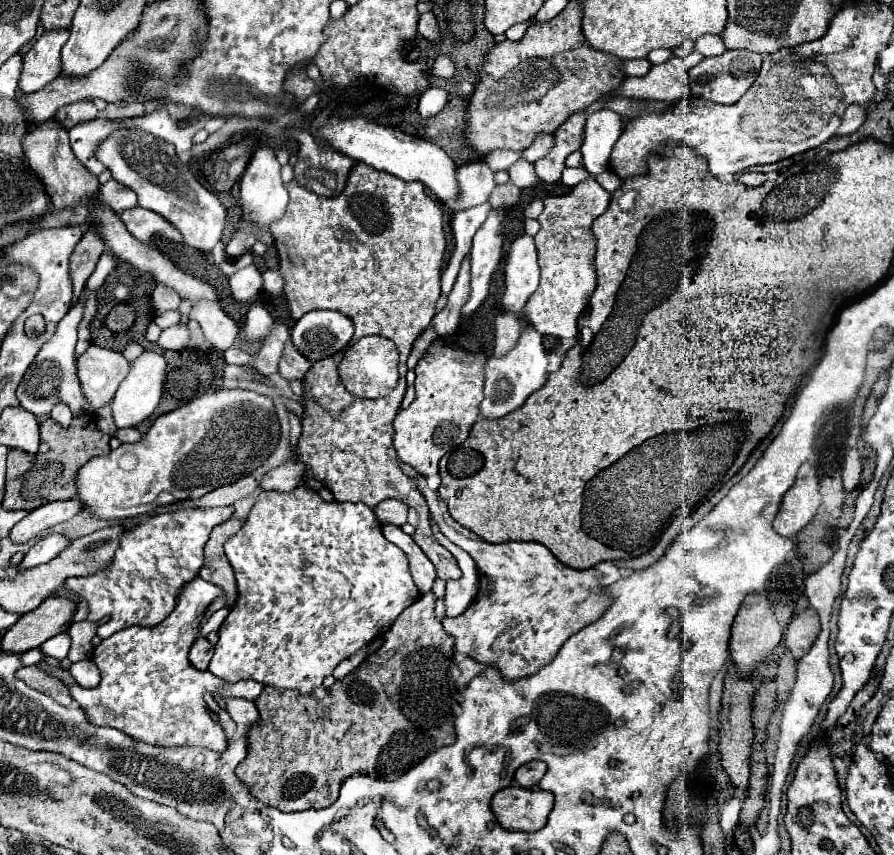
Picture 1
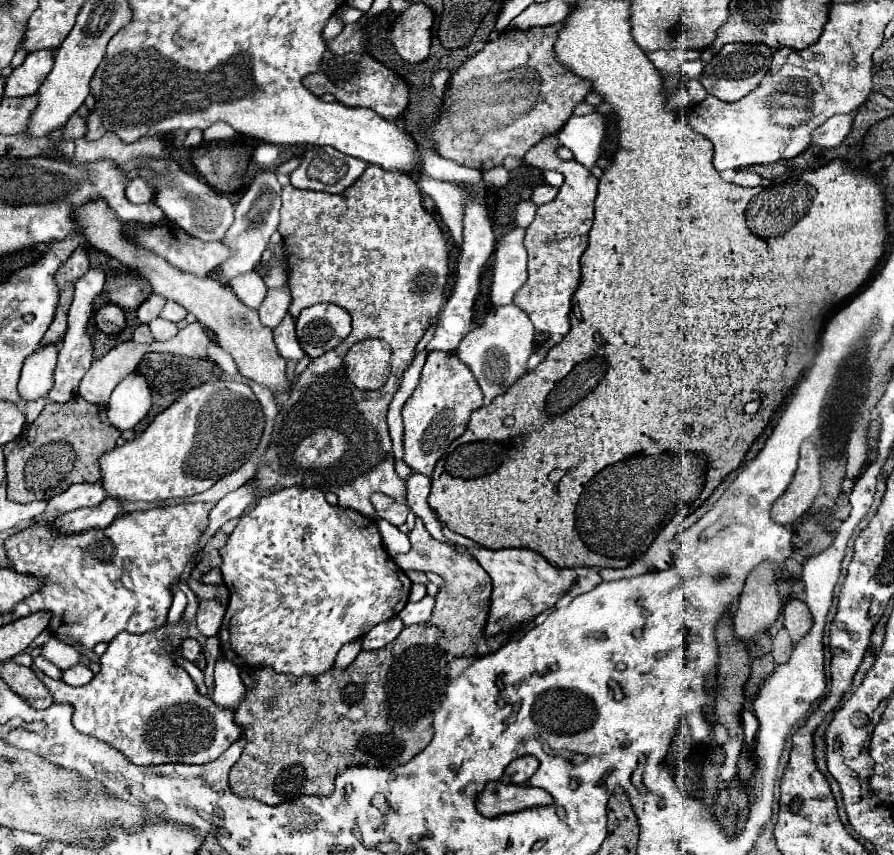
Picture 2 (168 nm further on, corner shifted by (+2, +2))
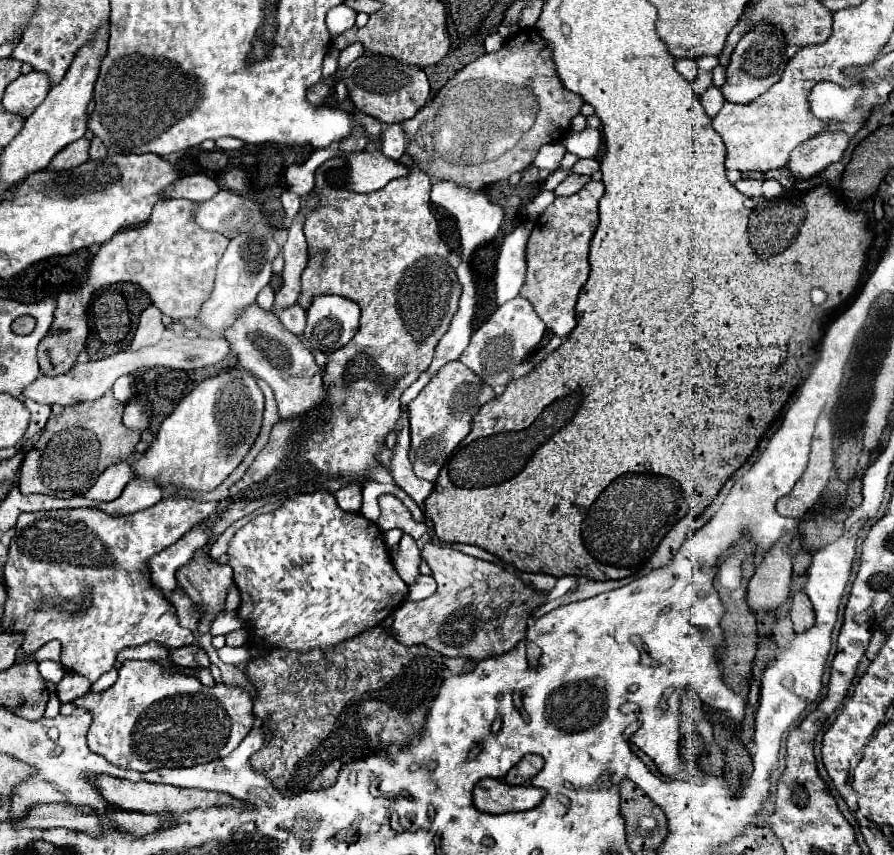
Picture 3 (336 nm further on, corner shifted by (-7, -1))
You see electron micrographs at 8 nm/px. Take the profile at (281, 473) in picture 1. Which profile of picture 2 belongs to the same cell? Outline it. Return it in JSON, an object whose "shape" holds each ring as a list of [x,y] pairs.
{"shape":[[[247,482],[245,486],[237,488],[235,492],[227,494],[225,498],[221,498],[221,500],[215,504],[215,508],[211,510],[211,514],[209,514],[209,526],[205,528],[203,536],[205,536],[205,538],[211,538],[225,522],[229,522],[229,520],[233,520],[233,518],[239,518],[239,516],[243,514],[243,510],[245,510],[251,502],[257,500],[255,496],[257,496],[257,488],[253,486],[253,482]]]}

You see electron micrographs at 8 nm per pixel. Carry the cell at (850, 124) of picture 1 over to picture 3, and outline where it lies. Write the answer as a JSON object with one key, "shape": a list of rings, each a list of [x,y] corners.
{"shape":[[[824,131],[798,145],[792,151],[786,167],[794,177],[808,179],[826,169],[830,163],[840,161],[848,149],[848,141],[850,137],[844,131]]]}

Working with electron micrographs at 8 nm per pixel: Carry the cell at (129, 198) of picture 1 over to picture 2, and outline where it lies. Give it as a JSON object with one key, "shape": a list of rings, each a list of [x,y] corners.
{"shape":[[[135,178],[131,180],[131,184],[127,186],[127,198],[133,202],[133,204],[139,204],[139,202],[153,202],[155,196],[157,196],[157,188],[153,184],[149,184],[147,180],[143,178]]]}

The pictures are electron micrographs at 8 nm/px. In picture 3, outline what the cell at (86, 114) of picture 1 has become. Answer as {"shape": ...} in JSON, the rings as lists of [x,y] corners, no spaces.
{"shape":[[[86,137],[70,143],[66,149],[58,151],[54,155],[54,161],[50,161],[48,169],[54,169],[54,171],[60,171],[60,169],[72,169],[84,161],[88,161],[88,149],[90,149],[90,141]]]}

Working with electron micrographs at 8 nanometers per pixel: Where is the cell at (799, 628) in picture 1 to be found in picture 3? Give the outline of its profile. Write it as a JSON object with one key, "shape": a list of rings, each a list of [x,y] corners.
{"shape":[[[798,591],[794,595],[790,607],[790,619],[794,623],[796,633],[804,633],[806,629],[810,629],[810,625],[814,625],[814,609],[804,591]]]}

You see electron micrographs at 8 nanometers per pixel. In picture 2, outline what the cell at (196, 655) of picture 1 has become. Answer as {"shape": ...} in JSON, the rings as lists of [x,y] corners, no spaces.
{"shape":[[[185,638],[183,642],[181,642],[181,648],[179,648],[179,654],[183,656],[183,658],[187,658],[187,660],[191,660],[191,662],[195,662],[201,670],[205,668],[205,660],[203,660],[203,650],[201,650],[201,646],[199,646],[199,642],[197,640],[193,640],[193,638]]]}

